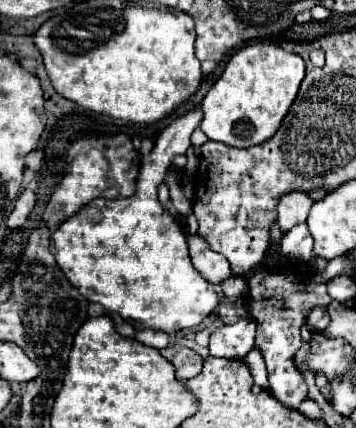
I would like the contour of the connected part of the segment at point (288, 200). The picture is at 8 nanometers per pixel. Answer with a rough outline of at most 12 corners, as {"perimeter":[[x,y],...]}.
{"perimeter":[[306,192],[280,198],[278,226],[304,224],[312,204]]}

